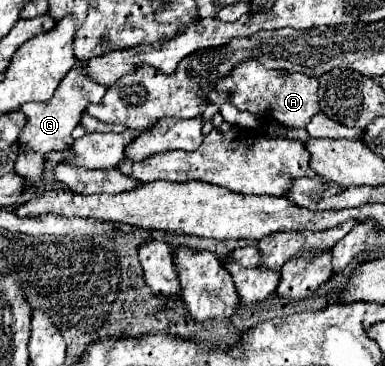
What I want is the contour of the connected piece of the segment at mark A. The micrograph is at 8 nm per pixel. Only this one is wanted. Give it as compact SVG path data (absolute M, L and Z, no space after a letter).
M242 61L216 83L216 89L230 91L230 103L234 103L240 111L250 111L258 117L276 119L288 127L306 127L308 121L320 111L318 105L318 79L302 73L280 73L270 71L260 65L260 61Z

